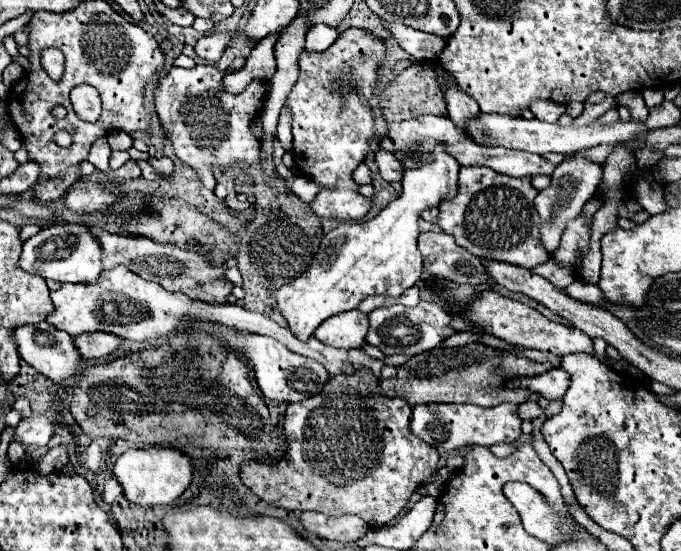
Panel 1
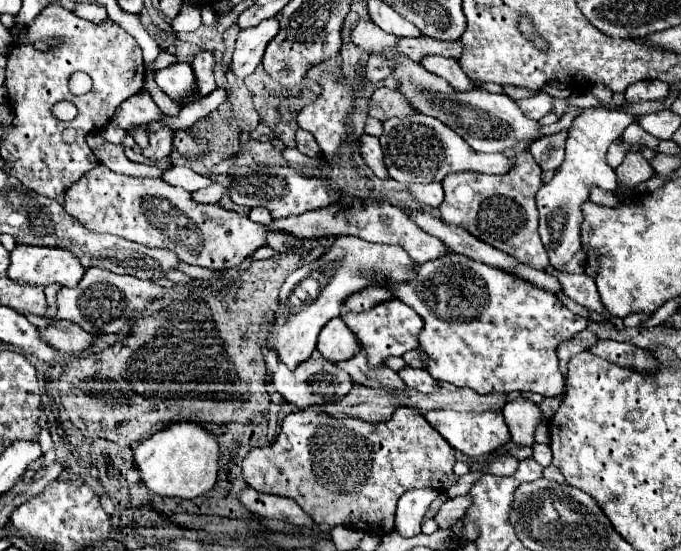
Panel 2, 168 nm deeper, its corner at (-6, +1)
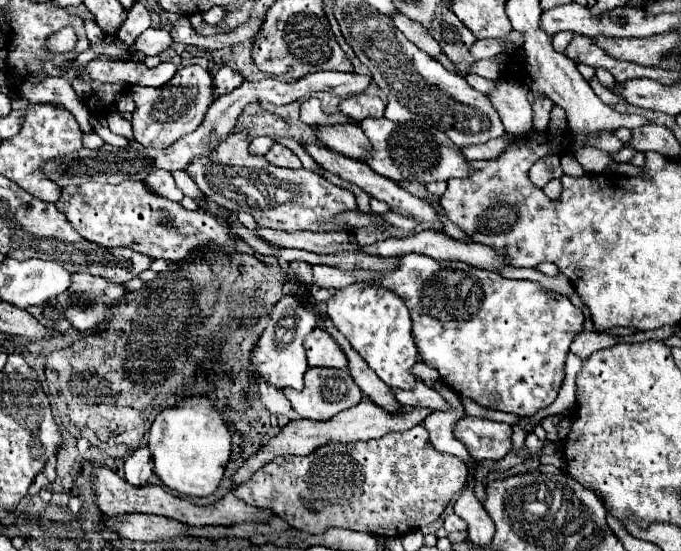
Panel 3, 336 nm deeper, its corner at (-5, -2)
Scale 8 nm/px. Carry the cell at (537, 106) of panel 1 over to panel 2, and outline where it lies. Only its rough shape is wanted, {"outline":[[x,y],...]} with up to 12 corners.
{"outline":[[546,91],[520,99],[518,107],[530,119],[552,113],[554,97]]}

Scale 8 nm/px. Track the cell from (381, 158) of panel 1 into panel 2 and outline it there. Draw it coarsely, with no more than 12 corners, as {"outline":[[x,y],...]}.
{"outline":[[362,135],[362,157],[376,177],[388,179],[378,137]]}

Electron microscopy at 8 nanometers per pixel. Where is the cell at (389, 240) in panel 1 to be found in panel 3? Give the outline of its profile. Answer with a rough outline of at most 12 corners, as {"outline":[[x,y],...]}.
{"outline":[[283,296],[251,352],[249,370],[299,390],[303,340],[321,320]]}

